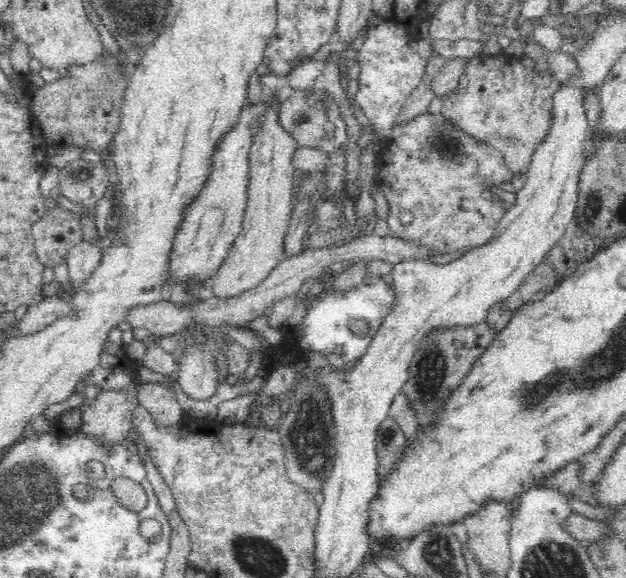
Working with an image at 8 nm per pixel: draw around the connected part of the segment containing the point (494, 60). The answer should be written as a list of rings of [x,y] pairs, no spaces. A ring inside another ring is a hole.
[[[503,54],[469,58],[464,76],[467,86],[444,97],[443,117],[464,134],[500,151],[513,176],[528,174],[535,150],[551,129],[553,95],[561,87],[561,82],[555,79],[549,68],[537,72],[534,67],[526,67]]]

